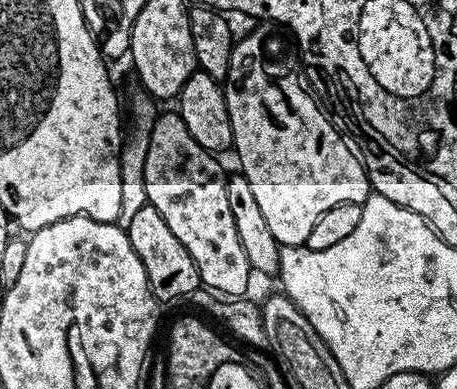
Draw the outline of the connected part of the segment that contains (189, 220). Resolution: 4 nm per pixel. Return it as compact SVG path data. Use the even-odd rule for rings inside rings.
M164 111L155 120L153 134L149 138L149 154L145 154L145 194L148 204L155 207L161 218L165 218L181 246L189 250L189 258L193 258L197 266L200 285L221 296L243 298L248 295L247 287L251 284L253 269L249 258L245 258L245 246L241 246L241 238L237 238L237 222L233 222L233 213L229 211L227 176L215 160L218 160L216 153L206 152L191 137L178 111Z

